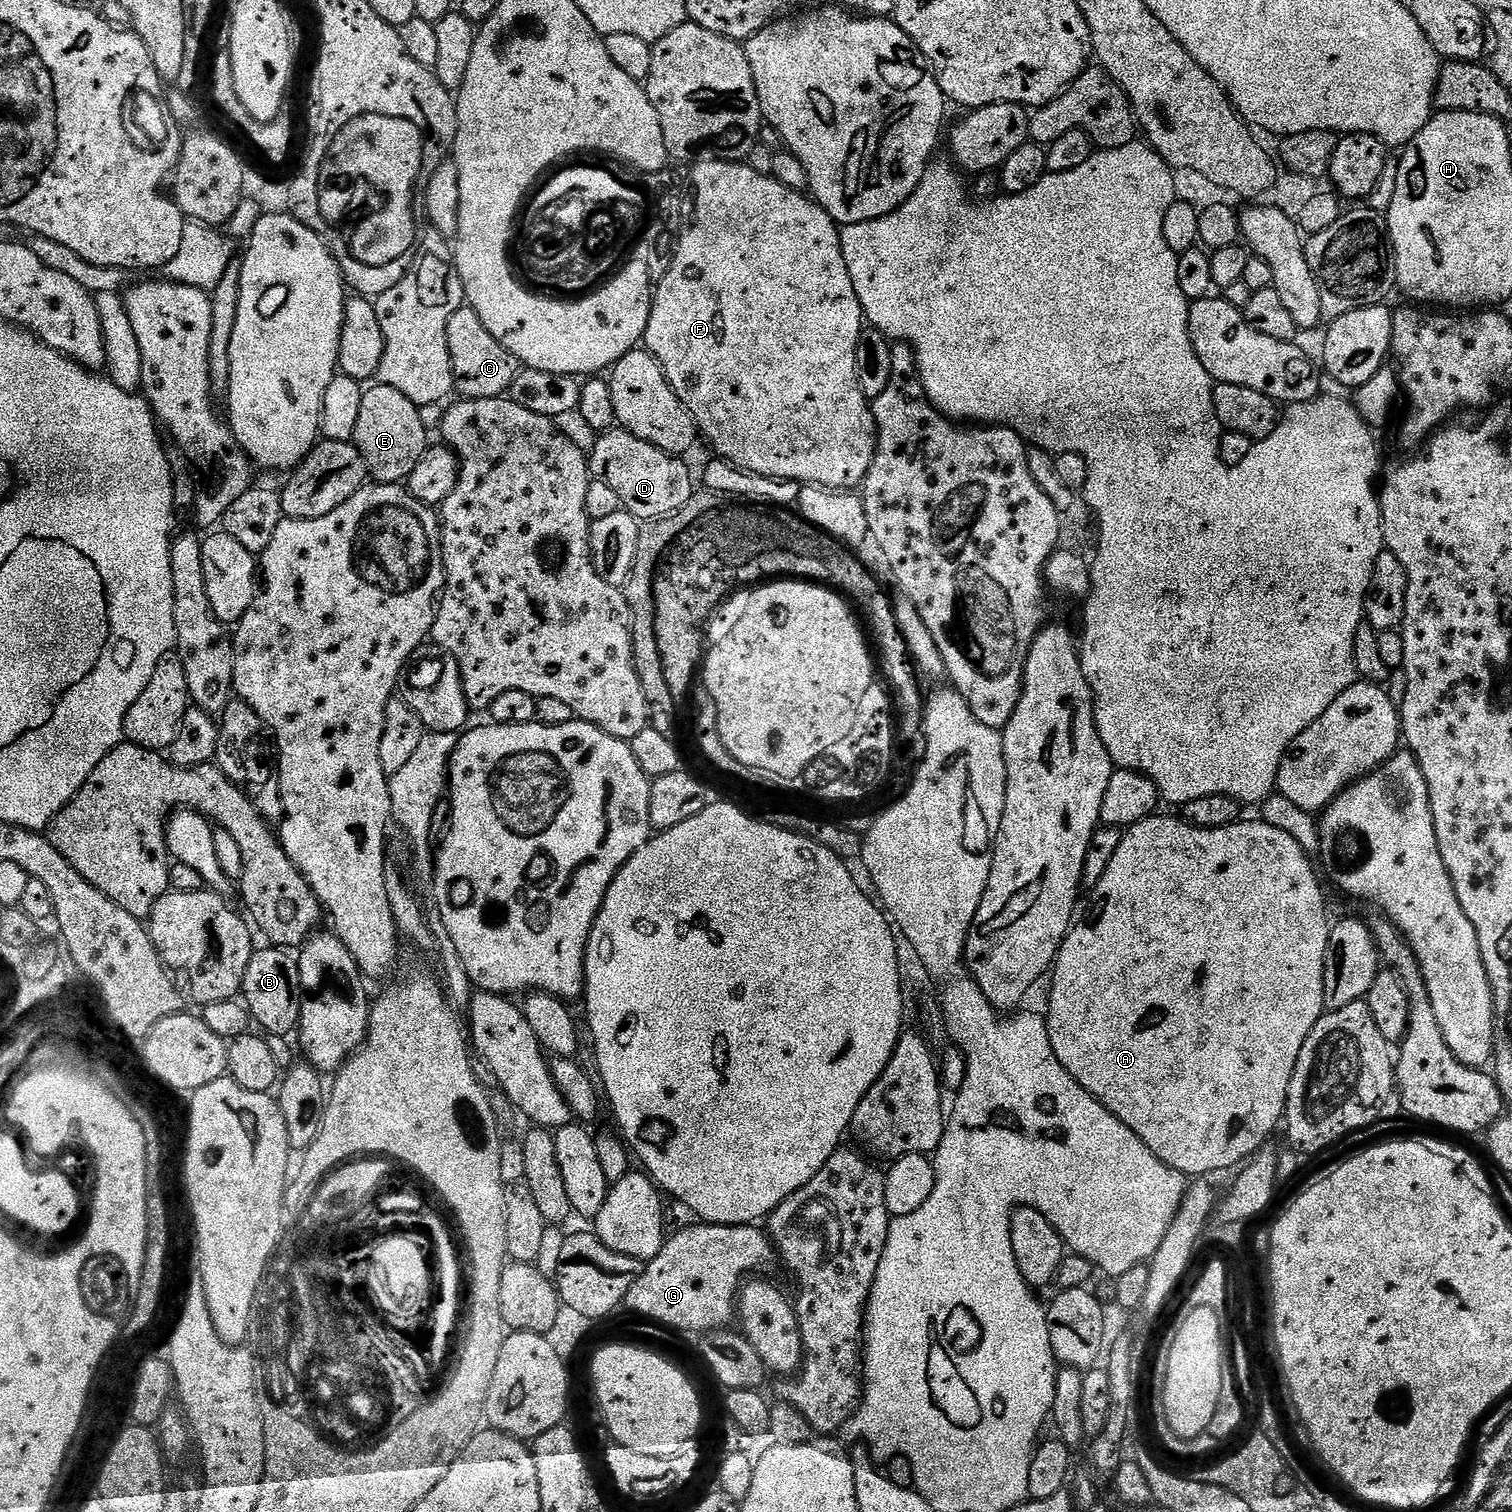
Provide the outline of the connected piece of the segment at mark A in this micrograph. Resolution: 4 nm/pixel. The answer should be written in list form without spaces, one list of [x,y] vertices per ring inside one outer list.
[[[1160,815],[1147,816],[1142,822],[1133,824],[1131,828],[1124,832],[1118,851],[1114,854],[1110,866],[1106,866],[1106,874],[1102,874],[1098,886],[1091,889],[1092,905],[1089,906],[1088,913],[1084,917],[1081,915],[1078,922],[1073,923],[1072,927],[1068,929],[1068,936],[1062,942],[1062,946],[1056,955],[1056,963],[1050,969],[1052,993],[1048,996],[1046,1019],[1048,1033],[1050,1034],[1050,1046],[1054,1050],[1058,1062],[1062,1062],[1062,1066],[1066,1066],[1069,1074],[1099,1104],[1106,1106],[1106,1110],[1110,1110],[1110,1114],[1114,1114],[1114,1118],[1118,1118],[1123,1124],[1130,1126],[1130,1130],[1134,1130],[1134,1134],[1138,1134],[1138,1138],[1142,1138],[1142,1142],[1146,1142],[1148,1149],[1166,1166],[1178,1170],[1186,1178],[1208,1178],[1211,1172],[1220,1172],[1223,1168],[1234,1167],[1233,1169],[1235,1169],[1237,1166],[1243,1165],[1246,1160],[1256,1155],[1257,1150],[1265,1147],[1271,1141],[1268,1139],[1271,1138],[1272,1131],[1281,1127],[1284,1119],[1284,1107],[1288,1101],[1290,1078],[1294,1074],[1294,1066],[1298,1066],[1298,1054],[1302,1054],[1302,1046],[1306,1046],[1306,1038],[1310,1038],[1310,1030],[1314,1030],[1314,1026],[1326,1011],[1324,1007],[1324,955],[1326,954],[1330,919],[1328,920],[1328,912],[1324,909],[1324,892],[1320,889],[1321,877],[1318,872],[1318,877],[1316,877],[1316,872],[1312,869],[1312,864],[1308,861],[1303,846],[1286,829],[1279,828],[1276,824],[1263,824],[1260,820],[1244,818],[1230,826],[1222,826],[1214,830],[1202,830],[1190,826],[1179,815]]]

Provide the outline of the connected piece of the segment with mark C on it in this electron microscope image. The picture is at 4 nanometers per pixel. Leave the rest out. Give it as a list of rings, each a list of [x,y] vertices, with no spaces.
[[[463,307],[450,314],[450,322],[446,322],[450,362],[454,370],[454,389],[457,397],[465,400],[478,398],[501,398],[511,389],[515,378],[522,371],[518,358],[486,326],[482,326],[482,318],[473,308]]]

